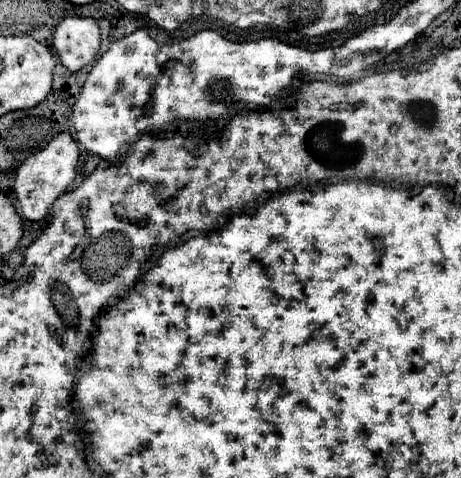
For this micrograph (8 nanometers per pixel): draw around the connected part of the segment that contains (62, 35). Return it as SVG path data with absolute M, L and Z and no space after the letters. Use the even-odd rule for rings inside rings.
M66 17L54 31L52 45L70 71L80 71L94 61L100 47L98 21L92 17Z

